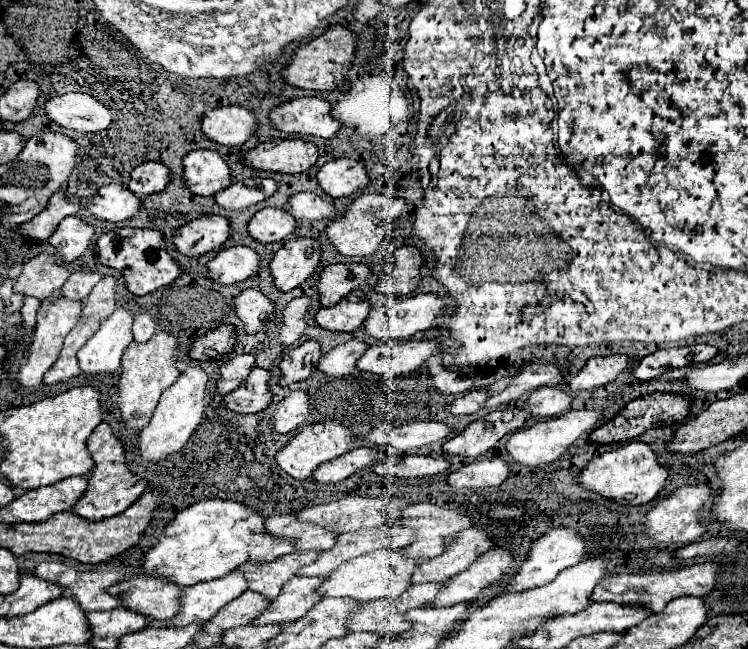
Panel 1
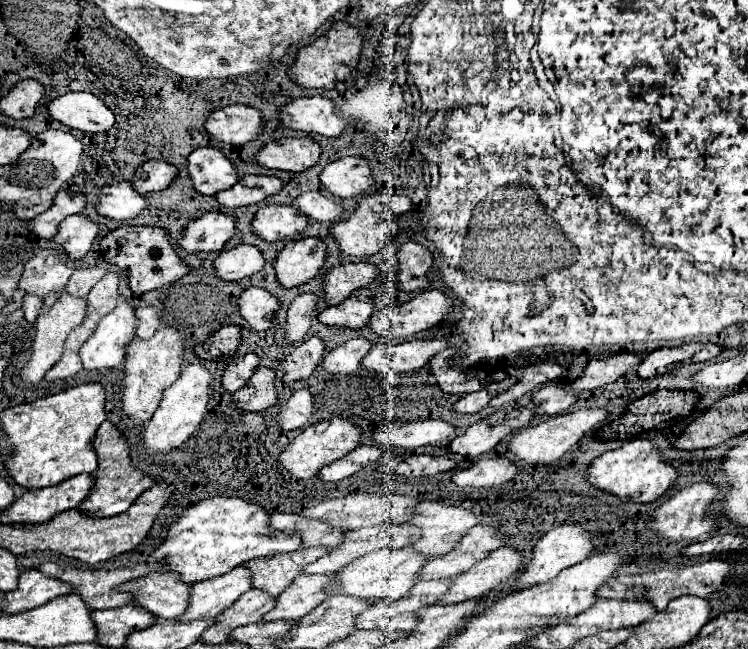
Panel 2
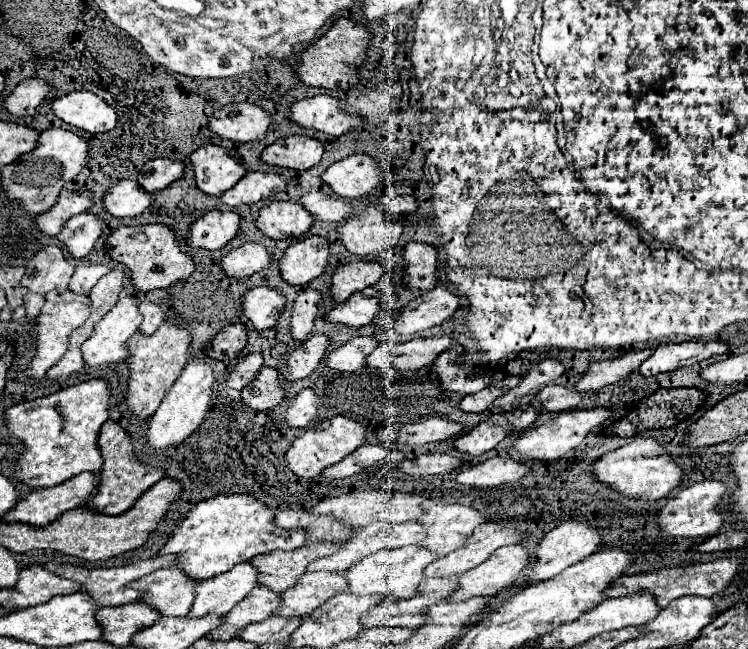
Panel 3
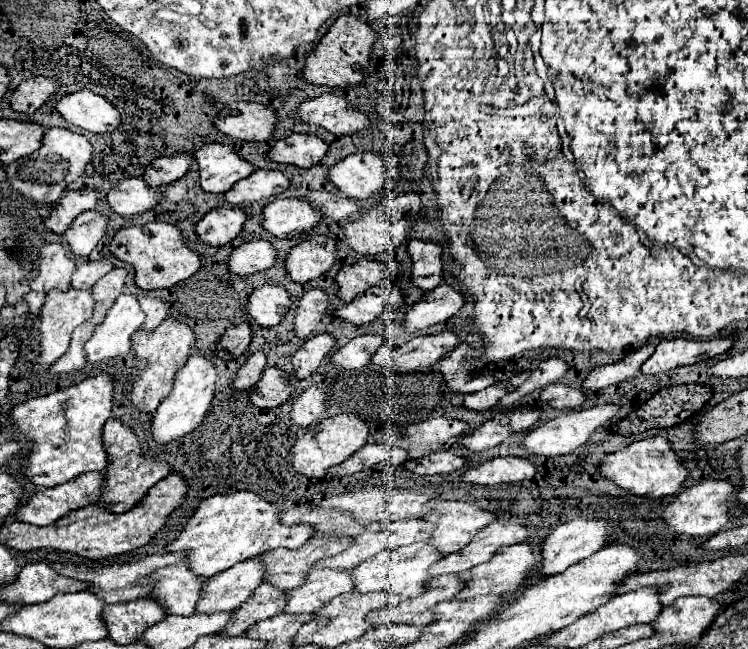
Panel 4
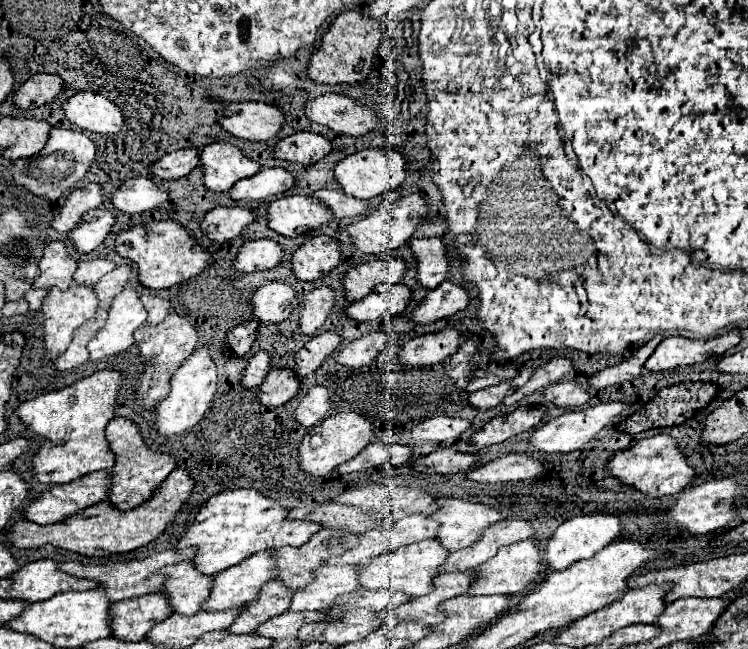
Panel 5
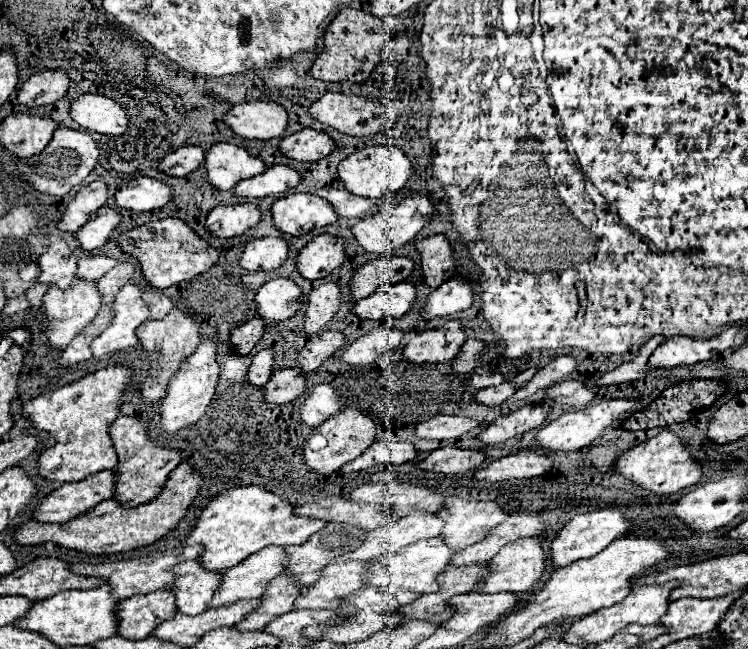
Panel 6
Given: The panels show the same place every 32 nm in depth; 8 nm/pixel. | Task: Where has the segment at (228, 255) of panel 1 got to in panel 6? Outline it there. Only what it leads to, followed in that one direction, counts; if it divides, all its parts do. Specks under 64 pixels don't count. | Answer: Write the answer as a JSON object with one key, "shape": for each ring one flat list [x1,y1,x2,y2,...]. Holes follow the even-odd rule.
{"shape":[[260,238,244,246,238,264,248,272,276,270,288,256,288,244,280,238]]}

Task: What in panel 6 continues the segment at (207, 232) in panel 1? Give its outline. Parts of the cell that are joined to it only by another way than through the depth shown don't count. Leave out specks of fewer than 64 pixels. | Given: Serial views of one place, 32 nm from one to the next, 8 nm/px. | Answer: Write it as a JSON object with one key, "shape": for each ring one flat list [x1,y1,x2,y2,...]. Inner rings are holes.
{"shape":[[236,204,236,206,216,206,204,222,204,228,214,238,234,238,244,234,248,228,260,222,260,210,256,204]]}

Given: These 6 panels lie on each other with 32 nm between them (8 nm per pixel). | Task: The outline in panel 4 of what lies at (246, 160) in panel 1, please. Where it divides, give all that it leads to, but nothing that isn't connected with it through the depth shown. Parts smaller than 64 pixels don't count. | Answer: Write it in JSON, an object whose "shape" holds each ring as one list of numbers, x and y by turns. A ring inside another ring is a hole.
{"shape":[[292,134,274,142,266,152,266,158,278,164,292,164,298,168,310,168,322,160,328,144,314,134]]}

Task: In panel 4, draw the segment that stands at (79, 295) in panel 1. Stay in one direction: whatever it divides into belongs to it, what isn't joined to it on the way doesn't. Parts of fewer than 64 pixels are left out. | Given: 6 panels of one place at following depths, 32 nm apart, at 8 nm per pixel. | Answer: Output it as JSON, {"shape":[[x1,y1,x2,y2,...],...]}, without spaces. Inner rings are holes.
{"shape":[[88,262,88,264,80,264,72,276,70,286,76,290,90,290,104,274,108,274,112,270,112,264,108,262]]}

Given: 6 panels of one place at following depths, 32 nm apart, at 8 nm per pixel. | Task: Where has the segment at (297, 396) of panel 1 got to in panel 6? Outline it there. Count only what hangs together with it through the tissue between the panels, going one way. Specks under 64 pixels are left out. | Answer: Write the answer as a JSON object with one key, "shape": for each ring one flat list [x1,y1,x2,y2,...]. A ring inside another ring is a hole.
{"shape":[[328,384,314,386,300,406,300,420,306,426,316,426,342,410,342,398]]}

